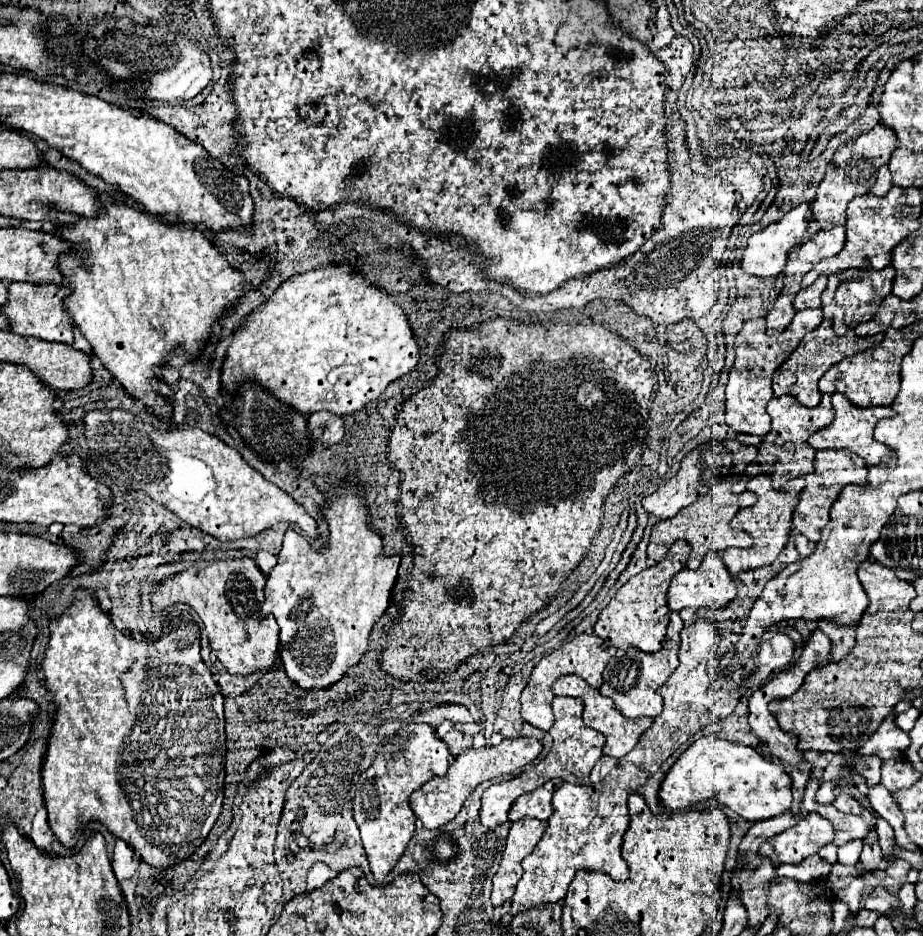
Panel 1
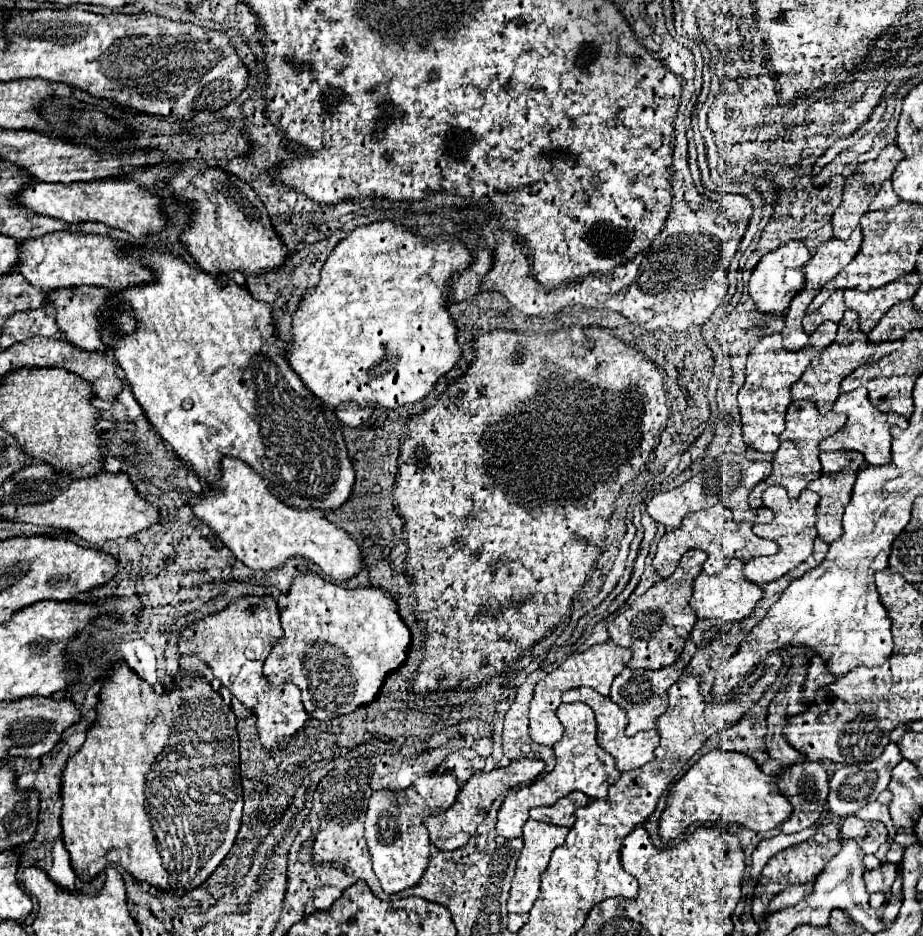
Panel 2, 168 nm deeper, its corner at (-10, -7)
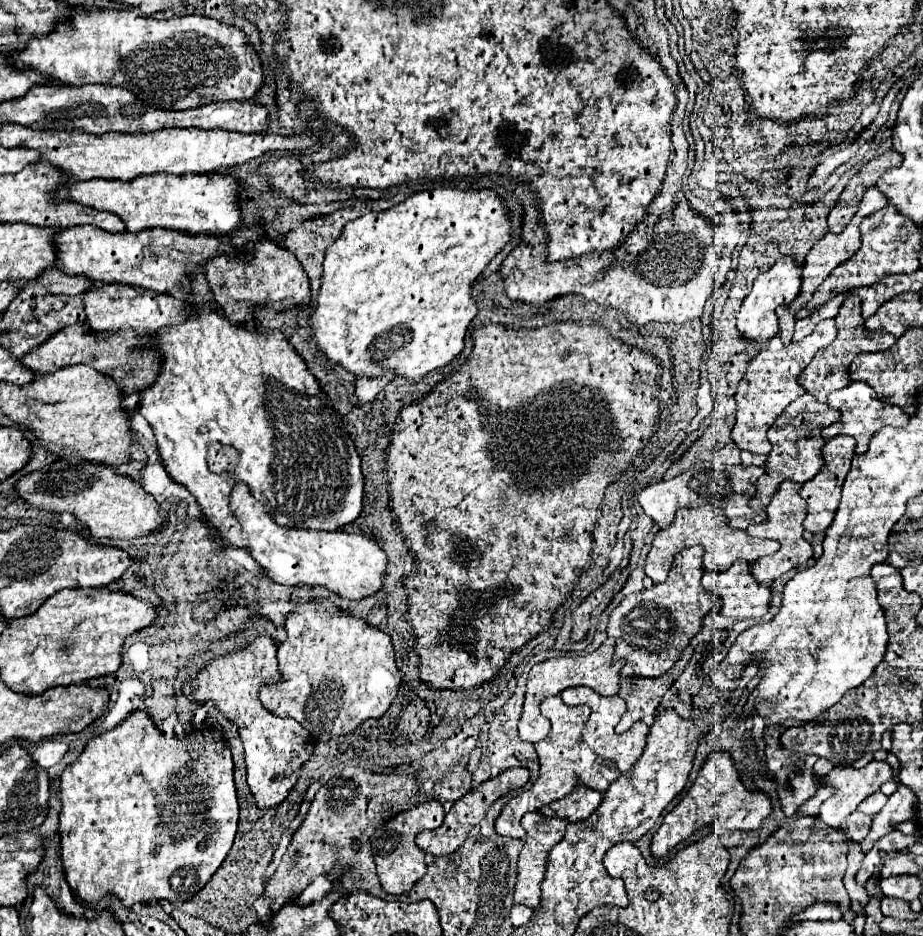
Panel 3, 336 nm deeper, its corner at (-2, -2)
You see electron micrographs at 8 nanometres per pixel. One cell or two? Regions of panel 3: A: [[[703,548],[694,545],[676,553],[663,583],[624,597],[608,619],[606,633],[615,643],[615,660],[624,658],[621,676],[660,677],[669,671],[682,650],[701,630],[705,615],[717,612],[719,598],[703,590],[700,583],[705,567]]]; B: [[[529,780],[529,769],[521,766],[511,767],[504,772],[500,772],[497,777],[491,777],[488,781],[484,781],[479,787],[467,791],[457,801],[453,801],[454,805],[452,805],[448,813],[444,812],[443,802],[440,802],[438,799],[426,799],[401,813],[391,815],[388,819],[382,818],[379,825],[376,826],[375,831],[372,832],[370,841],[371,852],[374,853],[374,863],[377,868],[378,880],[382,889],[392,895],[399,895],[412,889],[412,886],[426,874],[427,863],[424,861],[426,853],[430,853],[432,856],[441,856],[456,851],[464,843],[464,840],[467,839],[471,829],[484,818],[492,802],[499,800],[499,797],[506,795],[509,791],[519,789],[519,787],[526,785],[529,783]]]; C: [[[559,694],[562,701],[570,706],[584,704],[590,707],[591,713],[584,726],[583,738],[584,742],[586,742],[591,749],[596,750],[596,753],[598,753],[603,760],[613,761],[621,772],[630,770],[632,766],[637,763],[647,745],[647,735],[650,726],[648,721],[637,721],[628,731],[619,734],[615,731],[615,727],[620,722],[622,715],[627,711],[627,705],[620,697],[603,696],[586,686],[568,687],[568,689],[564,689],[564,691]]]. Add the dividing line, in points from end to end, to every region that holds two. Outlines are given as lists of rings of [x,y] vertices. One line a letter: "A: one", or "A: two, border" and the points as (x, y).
A: one
B: two, border (446, 813), (438, 826), (431, 829), (422, 829), (414, 837), (414, 842), (425, 853)
C: one

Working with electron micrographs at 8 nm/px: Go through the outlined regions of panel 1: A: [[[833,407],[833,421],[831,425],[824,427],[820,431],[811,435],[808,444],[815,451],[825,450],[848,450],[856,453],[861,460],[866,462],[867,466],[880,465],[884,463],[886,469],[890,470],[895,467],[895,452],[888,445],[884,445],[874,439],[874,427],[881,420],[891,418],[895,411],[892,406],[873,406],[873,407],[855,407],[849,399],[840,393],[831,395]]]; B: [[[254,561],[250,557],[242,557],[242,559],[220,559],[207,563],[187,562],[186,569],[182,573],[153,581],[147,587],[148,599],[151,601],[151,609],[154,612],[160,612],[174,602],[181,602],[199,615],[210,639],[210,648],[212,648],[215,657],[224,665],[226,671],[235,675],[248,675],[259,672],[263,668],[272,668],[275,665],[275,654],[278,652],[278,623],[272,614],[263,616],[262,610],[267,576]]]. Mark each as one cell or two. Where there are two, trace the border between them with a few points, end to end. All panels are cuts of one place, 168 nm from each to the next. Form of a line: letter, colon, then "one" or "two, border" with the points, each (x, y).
A: one
B: one

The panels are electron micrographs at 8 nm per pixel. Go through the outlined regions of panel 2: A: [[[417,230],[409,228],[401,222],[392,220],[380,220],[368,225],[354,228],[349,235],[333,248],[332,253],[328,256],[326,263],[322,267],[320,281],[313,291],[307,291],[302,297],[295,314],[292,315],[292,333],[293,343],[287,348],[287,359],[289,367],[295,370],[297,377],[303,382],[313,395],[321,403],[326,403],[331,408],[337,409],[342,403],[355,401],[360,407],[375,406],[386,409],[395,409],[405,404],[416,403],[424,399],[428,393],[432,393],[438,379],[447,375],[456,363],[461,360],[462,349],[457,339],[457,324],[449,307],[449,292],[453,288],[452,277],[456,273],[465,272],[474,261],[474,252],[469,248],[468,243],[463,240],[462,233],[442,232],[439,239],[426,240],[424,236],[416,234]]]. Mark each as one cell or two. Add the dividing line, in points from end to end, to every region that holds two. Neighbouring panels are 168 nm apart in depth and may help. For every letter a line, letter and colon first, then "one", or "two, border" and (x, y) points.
A: one

